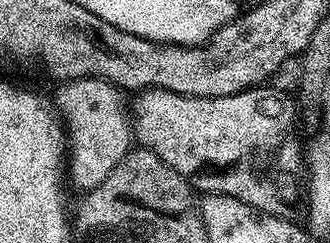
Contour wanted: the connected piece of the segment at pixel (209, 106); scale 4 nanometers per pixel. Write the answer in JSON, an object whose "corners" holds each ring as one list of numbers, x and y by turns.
{"corners":[[255,86,247,88,244,92,237,92,234,96,181,96,175,92,169,92,163,88,147,88,139,91,138,96,138,121,132,124,132,136,141,147,147,148,152,154,156,154,172,170,176,170,180,175,187,177,189,183,193,185,199,193,213,194,216,196,231,196,248,206,257,208,259,212,266,212,270,216,286,216,294,208,294,203,299,203,303,195,304,188,301,183,290,184,294,179,299,179,300,169,303,167,304,158,300,153,300,140,294,137,294,124,296,128,296,104,293,99,281,96,278,92,266,88,270,86]]}

